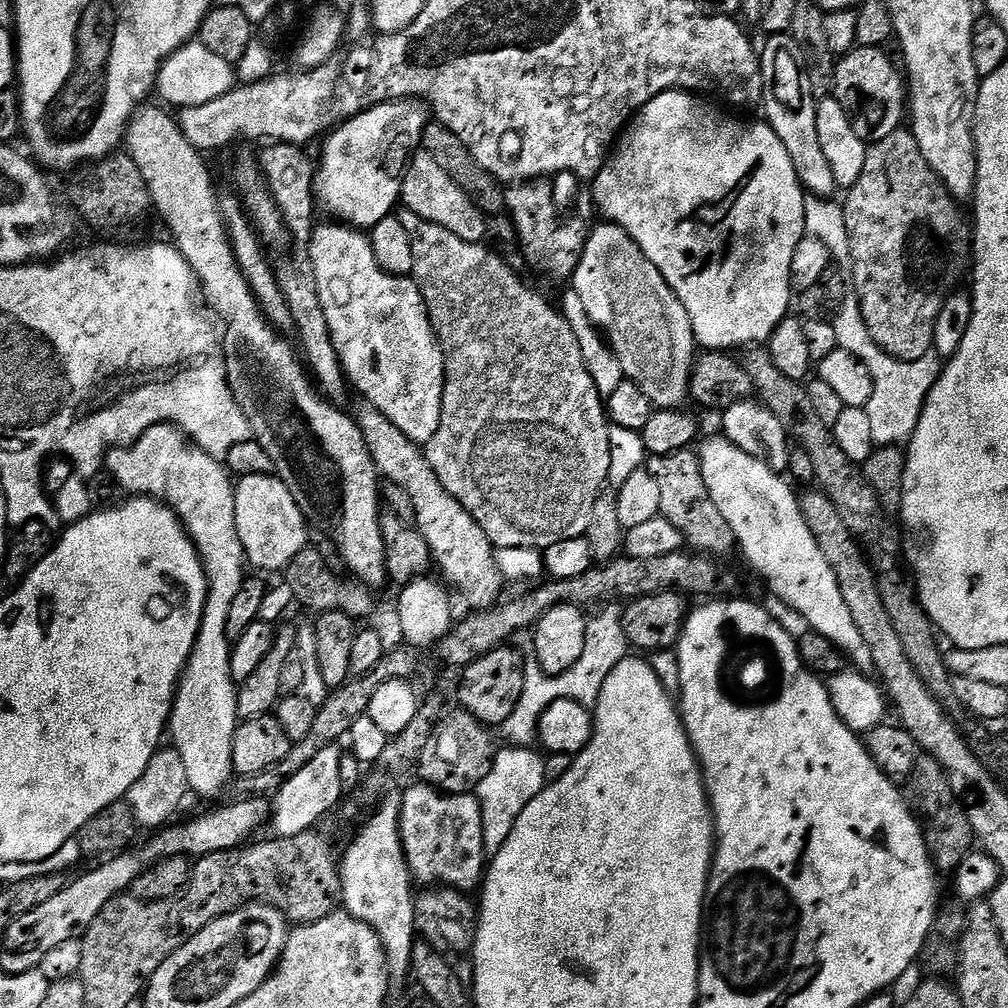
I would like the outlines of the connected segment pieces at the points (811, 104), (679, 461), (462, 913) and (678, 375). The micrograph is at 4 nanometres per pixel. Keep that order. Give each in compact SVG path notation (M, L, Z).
M772 34L767 37L768 45L760 56L760 72L764 75L764 98L762 109L766 122L782 138L782 146L790 154L794 162L794 170L798 174L801 185L809 193L816 196L832 196L838 192L834 178L834 170L830 170L830 162L826 162L826 154L822 150L822 142L818 138L818 96L812 92L804 92L804 79L808 76L808 56L805 45L792 34Z
M685 450L665 456L652 456L647 461L646 470L656 479L658 491L662 493L660 515L678 526L689 549L713 558L721 558L720 556L726 555L731 548L737 547L726 518L722 518L718 506L714 506L710 498L700 469L700 458L695 451Z
M436 886L431 890L424 890L424 893L415 897L416 902L416 930L422 937L423 943L429 944L434 950L438 950L438 954L442 954L442 958L446 958L446 962L454 971L460 975L460 979L468 982L472 978L472 943L476 937L476 925L478 923L478 908L475 903L472 904L467 900L463 891L447 886Z
M600 222L592 228L584 246L584 252L576 261L574 275L570 284L576 287L576 296L584 307L584 312L604 328L612 348L616 351L616 360L625 372L627 379L640 387L642 394L650 398L657 409L683 409L689 403L692 386L692 365L696 363L698 345L696 335L686 314L686 306L676 297L676 291L662 278L658 266L642 254L640 247L618 225L611 222Z

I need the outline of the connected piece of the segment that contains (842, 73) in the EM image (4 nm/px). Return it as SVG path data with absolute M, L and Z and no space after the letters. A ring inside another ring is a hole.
M856 46L847 56L841 56L836 68L836 96L839 107L849 114L856 114L864 99L873 100L884 107L884 116L888 119L888 128L901 127L900 119L906 116L906 80L901 69L892 65L892 60L877 46Z

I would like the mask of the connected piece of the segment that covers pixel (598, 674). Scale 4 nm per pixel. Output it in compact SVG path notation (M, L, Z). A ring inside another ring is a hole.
M607 605L601 609L602 616L592 616L586 630L586 647L582 656L568 671L558 676L548 676L542 671L536 659L529 659L524 668L524 684L522 698L518 706L504 724L500 732L518 746L528 746L539 739L539 726L542 714L550 705L560 700L576 701L584 707L593 707L598 695L602 692L606 678L614 670L618 662L627 659L630 645L625 636L623 624L623 607L621 605Z

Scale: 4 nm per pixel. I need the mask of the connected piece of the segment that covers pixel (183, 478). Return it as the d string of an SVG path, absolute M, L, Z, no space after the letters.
M155 424L132 445L112 447L106 454L106 472L107 468L109 474L128 491L128 494L136 498L159 500L173 508L196 544L200 559L204 561L204 572L208 576L204 617L200 623L200 633L192 656L185 664L180 683L176 686L167 731L170 736L172 732L171 743L182 756L183 765L186 766L189 789L200 796L216 796L231 782L232 776L234 777L234 734L240 720L238 681L232 671L233 645L228 638L228 619L230 606L234 606L234 598L238 598L238 590L242 590L246 579L246 557L236 525L234 480L227 467L217 457L211 456L203 447L193 443L175 424Z

